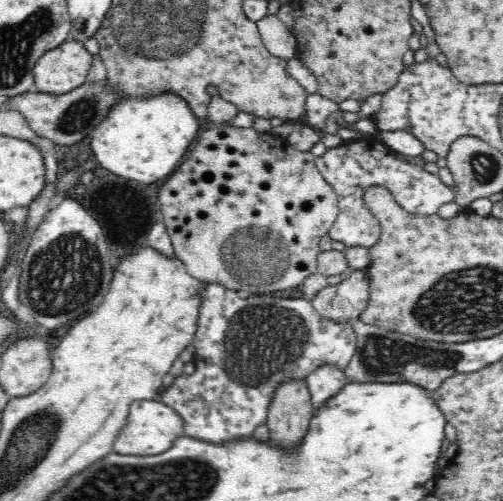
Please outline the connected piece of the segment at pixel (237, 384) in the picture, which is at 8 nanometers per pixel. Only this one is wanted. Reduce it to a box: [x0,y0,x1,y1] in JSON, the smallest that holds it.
[161,284,357,443]

